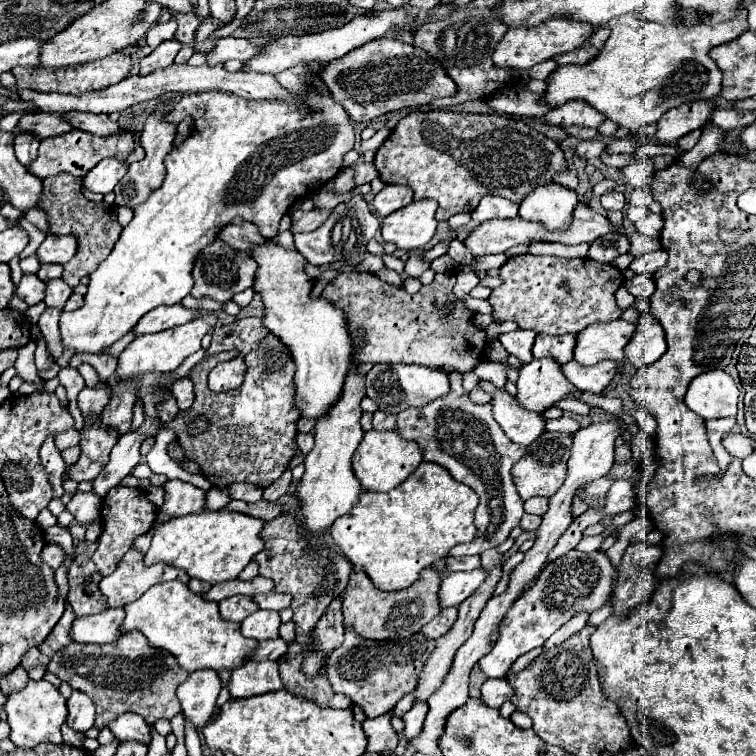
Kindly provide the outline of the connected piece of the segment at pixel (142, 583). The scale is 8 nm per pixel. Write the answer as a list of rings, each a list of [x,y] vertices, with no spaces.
[[[130,548],[110,576],[100,582],[102,594],[110,606],[124,606],[138,600],[150,586],[166,580],[166,564],[144,564],[144,554]]]

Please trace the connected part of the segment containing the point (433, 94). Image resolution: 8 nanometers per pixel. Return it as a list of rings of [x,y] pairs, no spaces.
[[[396,38],[372,40],[348,52],[348,56],[332,60],[324,68],[322,80],[354,122],[368,122],[376,116],[408,106],[424,106],[434,98],[456,96],[458,92],[456,82],[448,76],[440,60],[432,58],[422,48]]]

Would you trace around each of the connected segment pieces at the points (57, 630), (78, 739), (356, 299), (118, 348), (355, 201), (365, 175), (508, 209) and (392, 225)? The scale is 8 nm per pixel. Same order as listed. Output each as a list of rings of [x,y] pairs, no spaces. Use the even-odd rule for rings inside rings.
[[[68,604],[64,616],[58,620],[58,624],[54,626],[54,630],[48,634],[48,640],[44,640],[44,642],[38,646],[42,654],[52,656],[52,652],[64,648],[64,644],[70,644],[70,640],[68,640],[68,632],[70,632],[70,624],[72,624],[74,618],[76,618],[76,614],[72,612],[72,606]]]
[[[66,722],[61,727],[61,733],[63,737],[64,744],[70,744],[70,746],[74,746],[74,748],[80,748],[82,746],[82,734],[78,734],[78,732],[72,732],[72,728],[66,724]]]
[[[448,270],[442,274],[436,274],[434,282],[428,286],[422,286],[416,294],[408,294],[400,286],[392,286],[384,280],[380,280],[374,274],[362,272],[362,274],[340,274],[336,276],[326,288],[324,288],[324,298],[336,302],[346,314],[348,328],[350,332],[356,332],[358,328],[366,330],[366,340],[364,346],[354,352],[358,362],[404,362],[404,364],[422,364],[440,372],[472,372],[480,360],[486,358],[486,330],[472,326],[472,316],[474,310],[466,306],[464,300],[456,298],[452,288],[456,284],[456,274],[458,270]]]
[[[130,331],[120,340],[116,341],[110,347],[105,349],[103,353],[110,354],[115,358],[118,358],[118,356],[124,351],[124,349],[128,346],[128,344],[130,344],[130,342],[132,342],[135,338],[136,338],[135,334],[132,331]]]
[[[354,196],[348,204],[340,204],[332,210],[332,216],[316,228],[314,232],[308,234],[294,234],[294,244],[296,250],[312,264],[312,266],[326,266],[332,262],[344,260],[346,248],[358,248],[358,264],[362,262],[362,254],[366,254],[366,244],[374,238],[378,232],[380,222],[378,218],[368,210],[368,204],[362,200],[362,196]]]
[[[364,162],[364,164],[358,164],[358,166],[356,166],[356,184],[358,184],[358,186],[364,184],[364,182],[370,182],[370,180],[374,180],[374,178],[378,178],[378,170],[376,170],[374,164]]]
[[[484,196],[478,204],[478,208],[472,212],[474,224],[482,224],[492,218],[516,218],[518,216],[518,204],[510,202],[502,196]]]
[[[420,200],[388,214],[380,228],[384,242],[394,242],[402,250],[416,250],[426,246],[436,232],[434,212],[434,200]]]

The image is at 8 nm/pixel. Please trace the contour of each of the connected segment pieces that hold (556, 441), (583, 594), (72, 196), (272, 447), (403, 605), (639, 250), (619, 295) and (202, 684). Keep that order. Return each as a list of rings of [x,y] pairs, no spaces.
[[[544,432],[540,440],[532,442],[528,446],[528,454],[512,466],[512,482],[516,484],[516,490],[522,500],[528,500],[532,496],[554,496],[560,484],[564,482],[566,476],[566,462],[570,456],[570,446],[572,446],[572,436],[560,434],[560,432]]]
[[[570,550],[556,562],[552,562],[540,576],[538,582],[524,592],[506,612],[500,622],[500,636],[494,648],[478,660],[480,670],[488,678],[506,678],[508,670],[516,662],[518,656],[530,652],[532,648],[542,646],[560,626],[564,626],[578,612],[594,612],[600,608],[612,590],[614,568],[604,552],[578,552]]]
[[[68,173],[50,176],[48,180],[44,180],[44,192],[38,200],[40,210],[44,210],[48,216],[48,234],[56,234],[56,236],[72,234],[78,240],[78,250],[74,258],[68,264],[64,264],[64,272],[62,272],[62,280],[70,288],[76,288],[82,276],[94,272],[94,268],[108,258],[122,232],[122,226],[116,220],[118,210],[106,202],[86,200],[81,192],[82,183],[82,178],[74,178]]]
[[[268,332],[262,340],[260,340],[260,344],[258,344],[258,348],[256,350],[252,350],[252,352],[248,352],[248,354],[244,354],[244,362],[246,362],[246,378],[244,378],[244,382],[242,382],[242,386],[238,386],[238,388],[234,388],[234,390],[230,390],[230,392],[220,392],[220,394],[216,394],[216,392],[210,392],[208,390],[208,374],[210,374],[210,370],[218,364],[218,362],[226,362],[226,360],[232,360],[232,358],[236,358],[236,356],[240,356],[240,352],[238,350],[230,350],[230,352],[222,352],[222,354],[216,354],[216,356],[212,356],[212,358],[204,358],[200,364],[196,364],[196,368],[190,372],[190,380],[194,382],[194,392],[196,392],[196,400],[194,400],[194,404],[192,404],[192,408],[188,410],[188,412],[180,412],[178,414],[178,418],[174,420],[174,422],[178,422],[178,420],[182,420],[184,424],[186,422],[190,422],[190,420],[196,420],[196,418],[200,418],[200,416],[206,416],[206,420],[208,420],[208,428],[202,432],[202,434],[196,434],[196,436],[190,436],[188,434],[188,426],[164,426],[164,428],[172,428],[174,432],[176,432],[176,438],[178,438],[178,442],[180,442],[180,446],[184,448],[184,452],[186,452],[186,456],[190,458],[190,460],[196,460],[198,464],[200,464],[200,468],[202,468],[202,474],[210,480],[210,484],[212,486],[216,486],[216,488],[228,488],[230,484],[234,484],[234,482],[252,482],[252,484],[256,484],[256,486],[260,486],[260,488],[266,488],[266,486],[270,486],[286,468],[288,468],[288,464],[290,464],[290,460],[294,458],[294,454],[296,454],[296,450],[298,450],[298,444],[296,444],[296,422],[302,418],[300,416],[300,410],[298,410],[298,406],[296,406],[296,388],[294,388],[294,372],[296,372],[296,366],[294,366],[294,362],[292,362],[292,356],[290,356],[290,350],[288,350],[288,346],[286,344],[282,344],[280,342],[280,338],[278,336],[274,336],[272,332]]]
[[[426,568],[420,572],[416,584],[404,588],[400,592],[382,592],[374,588],[372,580],[356,570],[350,576],[350,582],[342,594],[342,612],[344,612],[344,628],[350,628],[368,640],[396,640],[408,638],[422,630],[428,620],[432,620],[440,612],[440,604],[436,600],[436,592],[440,588],[440,574],[434,568]]]
[[[624,218],[624,226],[615,230],[615,232],[625,234],[628,240],[630,240],[631,247],[629,253],[633,258],[637,258],[644,253],[652,252],[652,250],[658,250],[658,248],[660,248],[660,242],[658,242],[658,240],[642,236],[642,234],[636,230],[636,226],[634,226],[628,218]]]
[[[622,284],[615,294],[616,302],[620,309],[626,310],[631,307],[635,298],[628,292],[625,284]]]
[[[196,670],[178,688],[182,712],[194,726],[204,726],[216,710],[216,698],[222,688],[216,670]]]

